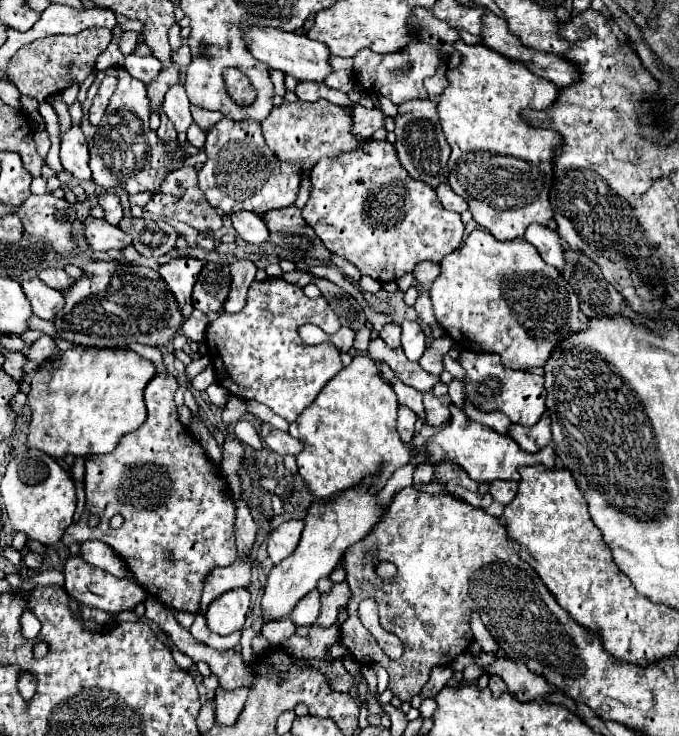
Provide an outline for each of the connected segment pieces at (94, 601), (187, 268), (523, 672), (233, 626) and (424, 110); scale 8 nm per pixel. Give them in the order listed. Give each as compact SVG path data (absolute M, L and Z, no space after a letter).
M79 555L67 559L63 575L65 575L65 591L67 591L73 599L77 599L79 603L85 603L85 605L89 605L89 607L107 611L107 613L119 613L119 611L133 609L137 603L141 603L143 599L147 599L145 591L143 591L135 581L117 579L117 577L113 577L111 573L107 573L107 571L103 571L103 569L91 567L91 565L85 563Z
M173 259L159 267L159 275L171 287L175 299L179 299L179 309L183 311L183 321L191 317L193 303L191 303L191 289L195 285L195 279L203 267L203 261L199 259Z
M499 657L491 665L487 665L485 671L489 675L499 675L517 701L543 699L549 691L553 691L553 687L545 683L541 675L531 673L527 667L523 667L523 663L515 663L507 657Z
M231 589L223 593L219 599L213 599L211 607L207 607L205 613L207 627L217 635L229 635L233 631L239 631L245 623L247 611L249 611L249 591Z
M429 99L421 101L407 101L403 105L397 107L397 115L393 117L395 121L395 151L399 161L403 163L403 167L407 169L407 173L413 179L419 179L431 187L437 187L439 183L445 183L449 177L447 171L447 159L449 159L449 143L441 131L441 123L439 123L439 115L437 115L437 105Z

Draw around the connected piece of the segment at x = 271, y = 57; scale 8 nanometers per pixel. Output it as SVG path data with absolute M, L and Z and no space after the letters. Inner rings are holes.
M243 25L241 29L251 55L255 59L261 59L271 69L279 69L287 75L293 75L297 81L319 81L319 83L325 81L325 77L331 73L331 67L327 63L329 49L319 41L311 41L307 35L283 33L279 29L267 29L267 27L247 27L247 25Z

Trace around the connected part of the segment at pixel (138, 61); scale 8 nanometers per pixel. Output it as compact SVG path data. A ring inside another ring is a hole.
M127 55L123 67L129 71L129 75L133 75L139 81L143 81L145 85L149 85L161 71L161 63L151 55L147 55L147 57Z

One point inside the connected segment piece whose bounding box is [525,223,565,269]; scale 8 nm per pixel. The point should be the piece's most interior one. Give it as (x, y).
(546, 242)

